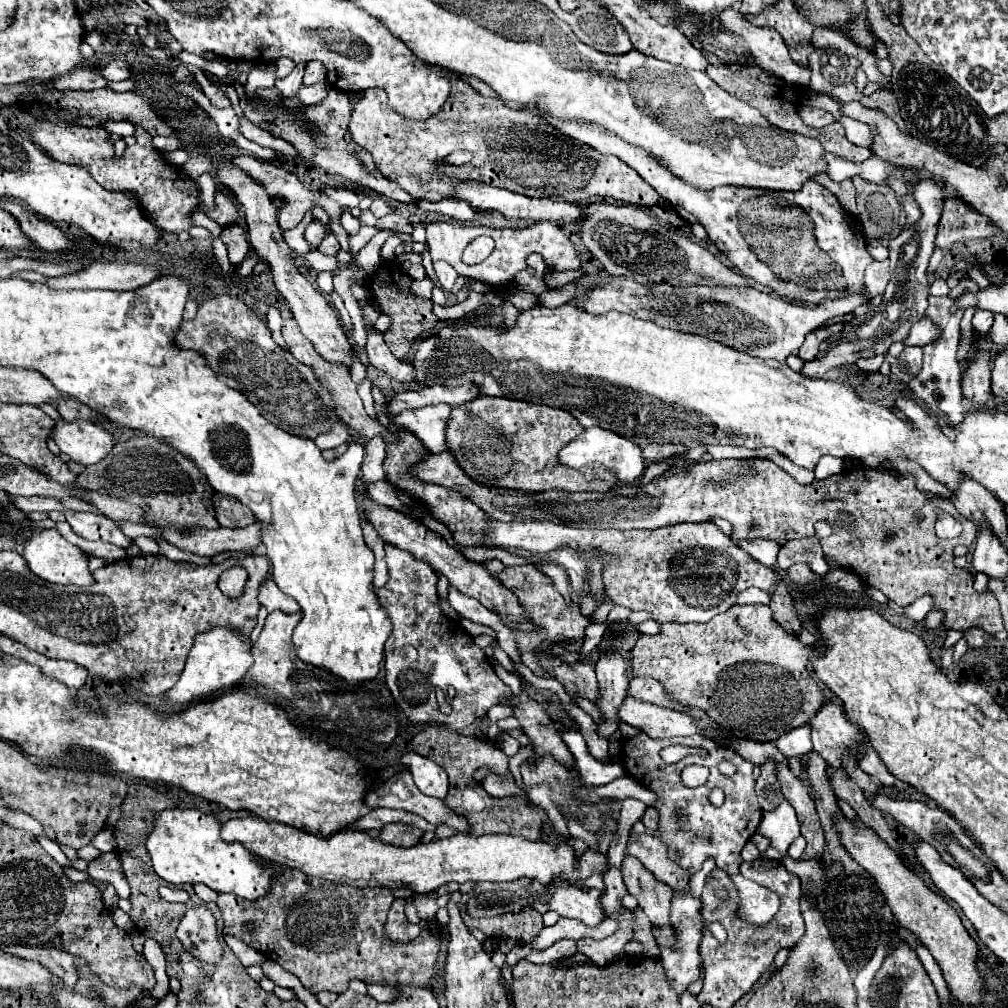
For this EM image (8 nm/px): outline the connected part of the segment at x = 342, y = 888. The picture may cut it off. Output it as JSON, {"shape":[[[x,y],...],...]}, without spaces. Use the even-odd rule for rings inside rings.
{"shape":[[[259,856],[257,860],[261,860],[261,868],[273,870],[273,882],[267,894],[257,898],[257,902],[241,904],[241,898],[233,894],[217,896],[217,906],[223,916],[223,934],[231,934],[243,940],[247,946],[279,962],[285,970],[295,974],[301,980],[301,984],[313,994],[319,990],[341,994],[347,990],[349,980],[355,980],[355,978],[363,982],[375,982],[375,984],[403,982],[403,984],[415,984],[415,986],[429,986],[437,952],[439,952],[439,940],[427,930],[423,930],[413,942],[389,942],[389,938],[385,938],[383,928],[387,922],[387,912],[393,902],[393,894],[389,888],[377,886],[377,888],[367,888],[367,890],[355,890],[347,884],[309,878],[301,870],[293,870],[277,862],[267,862]],[[247,920],[253,920],[257,924],[255,932],[245,932],[243,922]]]}

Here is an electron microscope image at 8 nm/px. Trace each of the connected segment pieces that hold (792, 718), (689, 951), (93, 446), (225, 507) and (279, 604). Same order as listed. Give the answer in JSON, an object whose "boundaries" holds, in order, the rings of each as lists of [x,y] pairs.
{"boundaries":[[[[735,604],[727,612],[711,618],[707,624],[667,622],[661,626],[657,636],[641,636],[633,646],[631,670],[637,678],[655,678],[667,688],[669,696],[685,706],[699,708],[729,734],[755,742],[775,742],[785,732],[809,724],[813,714],[817,714],[817,710],[821,710],[827,702],[823,690],[807,670],[809,660],[815,656],[819,654],[813,646],[803,644],[797,636],[789,634],[773,620],[769,606]]],[[[675,888],[673,890],[673,900],[671,900],[671,926],[673,932],[677,934],[677,950],[661,948],[661,964],[667,972],[667,978],[671,986],[675,988],[677,994],[685,992],[691,982],[703,976],[701,972],[701,956],[699,956],[699,942],[701,942],[701,930],[703,930],[703,920],[701,920],[701,908],[703,900],[695,898],[691,888]]],[[[89,420],[63,424],[55,422],[53,438],[61,452],[65,452],[73,462],[79,462],[83,466],[93,466],[101,462],[115,444],[111,432],[107,432],[101,424]]],[[[215,494],[213,504],[217,510],[217,520],[223,528],[245,528],[257,522],[257,518],[253,518],[253,512],[241,502],[237,502],[237,498]]],[[[265,580],[265,582],[261,584],[259,602],[261,602],[269,612],[275,612],[275,610],[281,610],[281,612],[287,612],[287,614],[299,612],[297,600],[289,598],[287,594],[283,594],[273,580]]]]}

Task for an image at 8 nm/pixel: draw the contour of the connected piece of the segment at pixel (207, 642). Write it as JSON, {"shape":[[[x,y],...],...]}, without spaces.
{"shape":[[[213,628],[209,632],[203,632],[195,638],[195,644],[187,656],[187,664],[179,682],[171,690],[167,690],[165,694],[167,702],[171,706],[179,704],[179,708],[185,708],[201,698],[223,692],[225,688],[235,686],[245,676],[251,664],[253,664],[253,658],[251,658],[249,640],[237,638],[237,634],[227,628]]]}

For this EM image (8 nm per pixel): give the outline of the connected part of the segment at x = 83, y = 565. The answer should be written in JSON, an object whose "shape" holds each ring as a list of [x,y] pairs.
{"shape":[[[41,530],[35,532],[29,542],[25,542],[23,558],[33,574],[39,578],[53,582],[53,584],[77,584],[77,586],[89,586],[93,584],[91,572],[87,568],[87,556],[73,544],[69,544],[57,530]]]}

